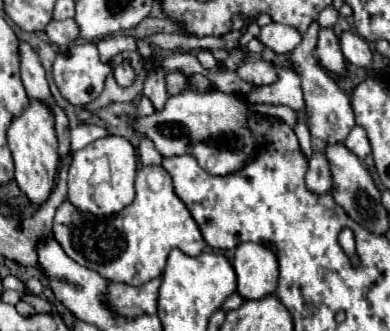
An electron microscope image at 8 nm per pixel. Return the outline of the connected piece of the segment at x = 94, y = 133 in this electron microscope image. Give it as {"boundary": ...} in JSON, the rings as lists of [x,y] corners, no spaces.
{"boundary":[[[81,123],[75,129],[71,129],[71,151],[79,151],[87,147],[89,143],[93,143],[95,139],[101,139],[105,135],[109,135],[107,129],[91,125],[91,123]]]}

